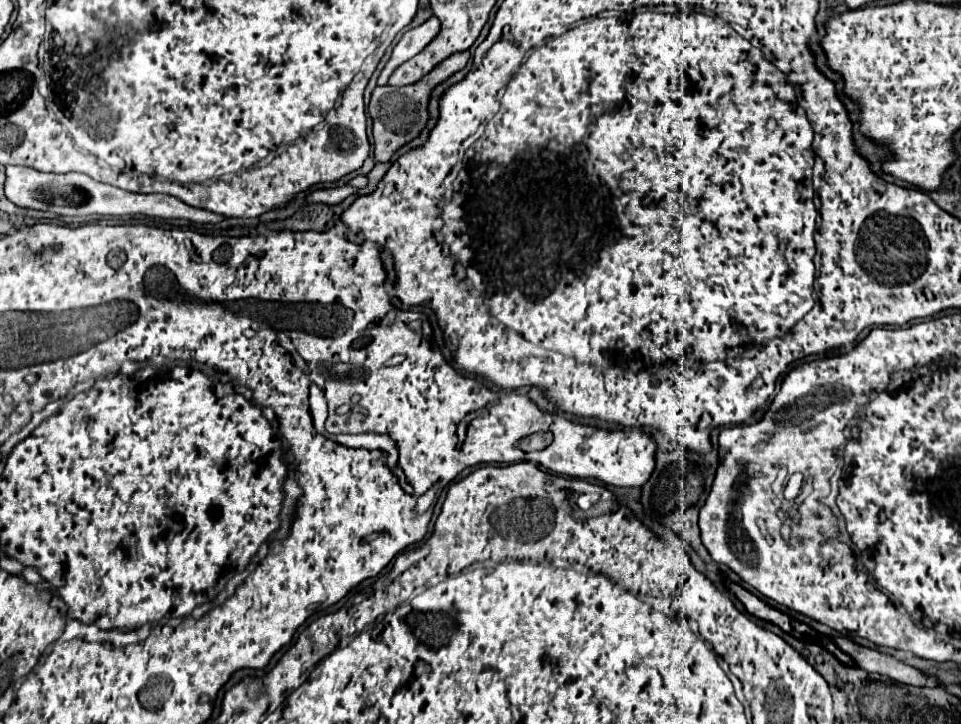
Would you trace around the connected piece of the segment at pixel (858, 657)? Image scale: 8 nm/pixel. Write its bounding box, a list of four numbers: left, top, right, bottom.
[833,637,937,687]

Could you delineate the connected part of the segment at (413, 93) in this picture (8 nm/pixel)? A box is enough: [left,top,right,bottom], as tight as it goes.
[369,51,469,161]

